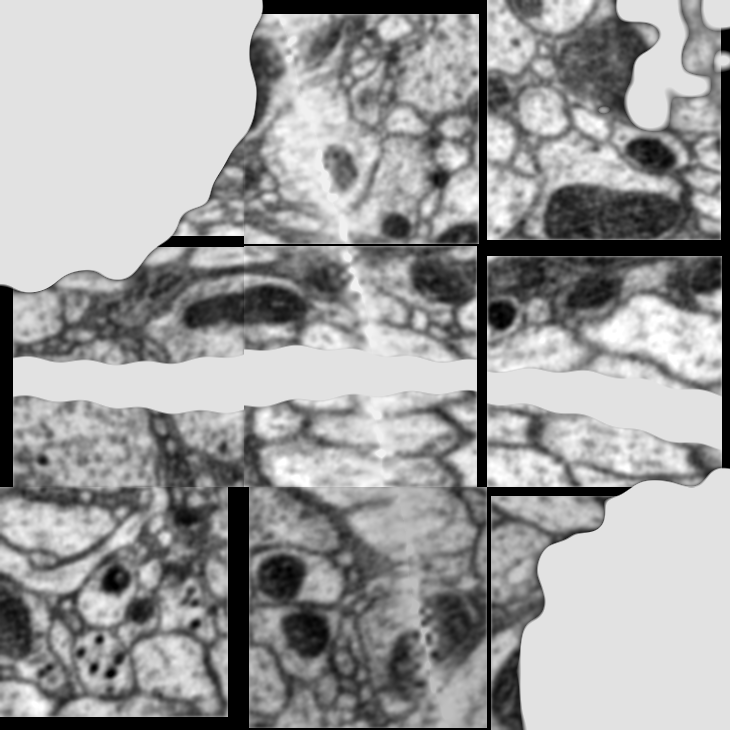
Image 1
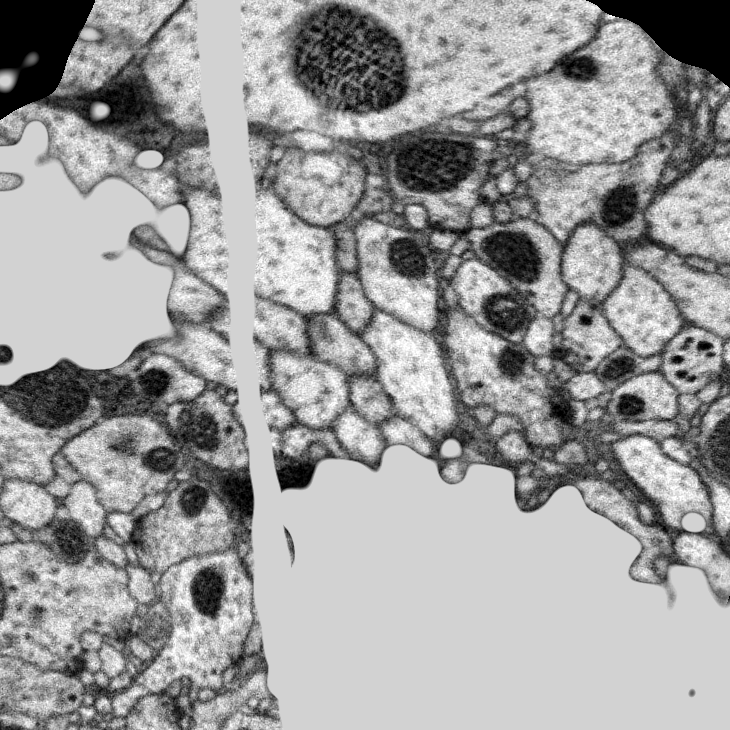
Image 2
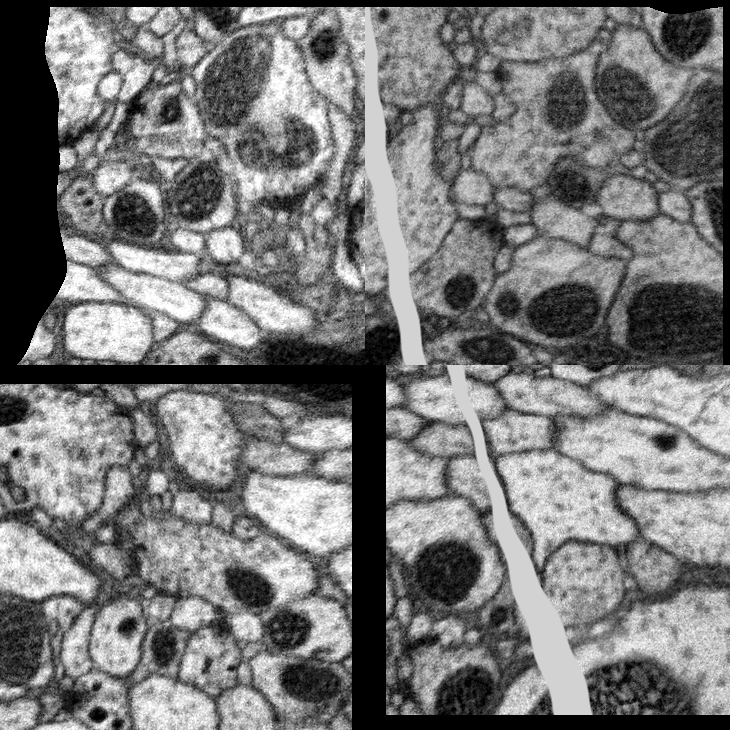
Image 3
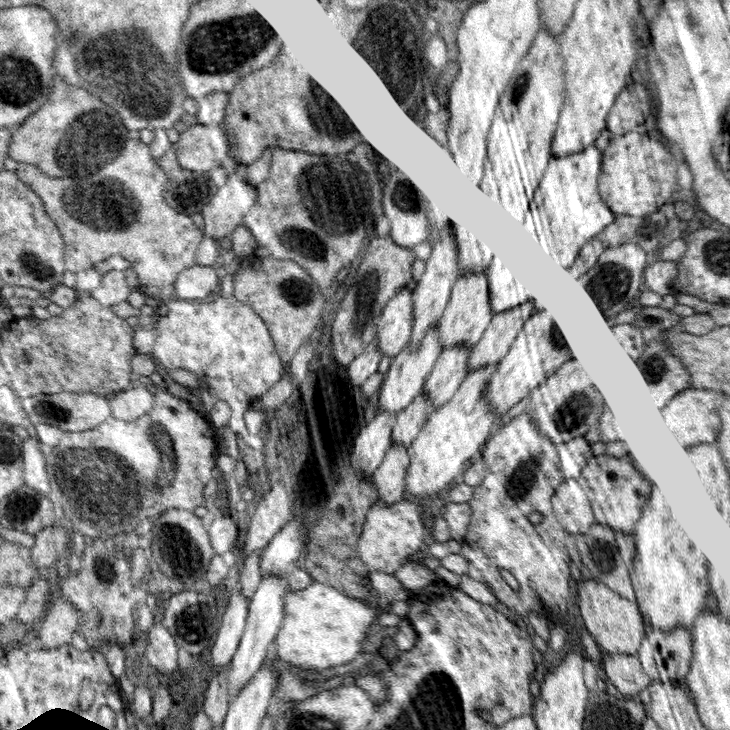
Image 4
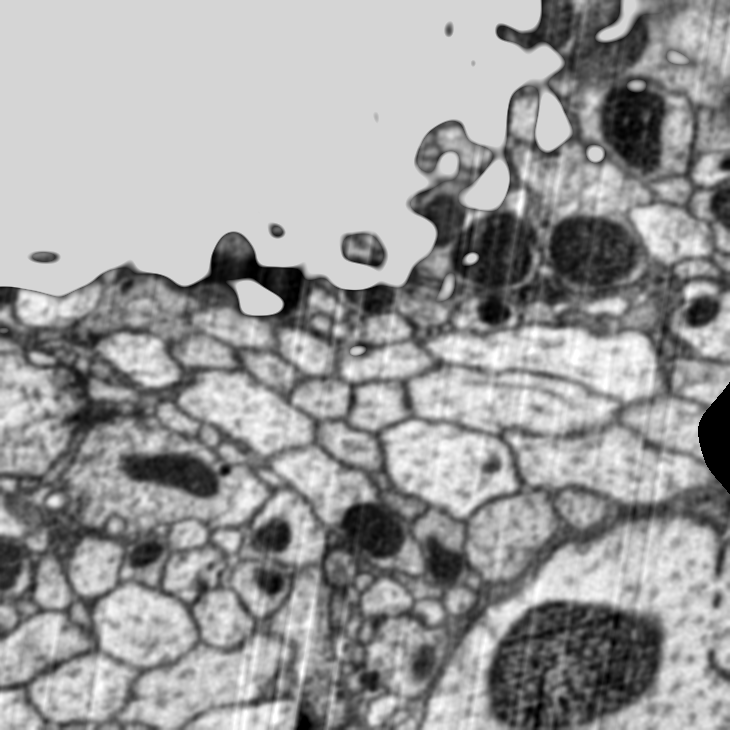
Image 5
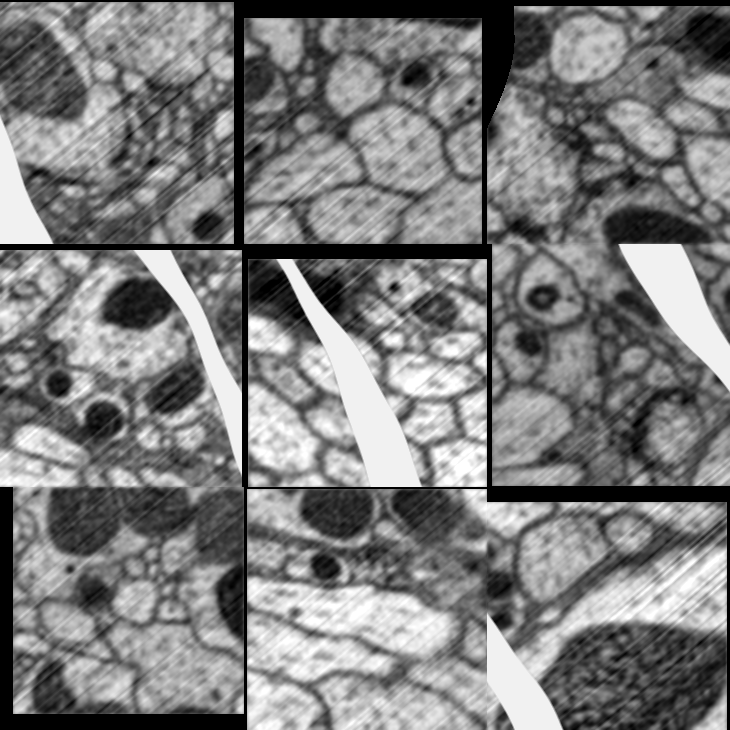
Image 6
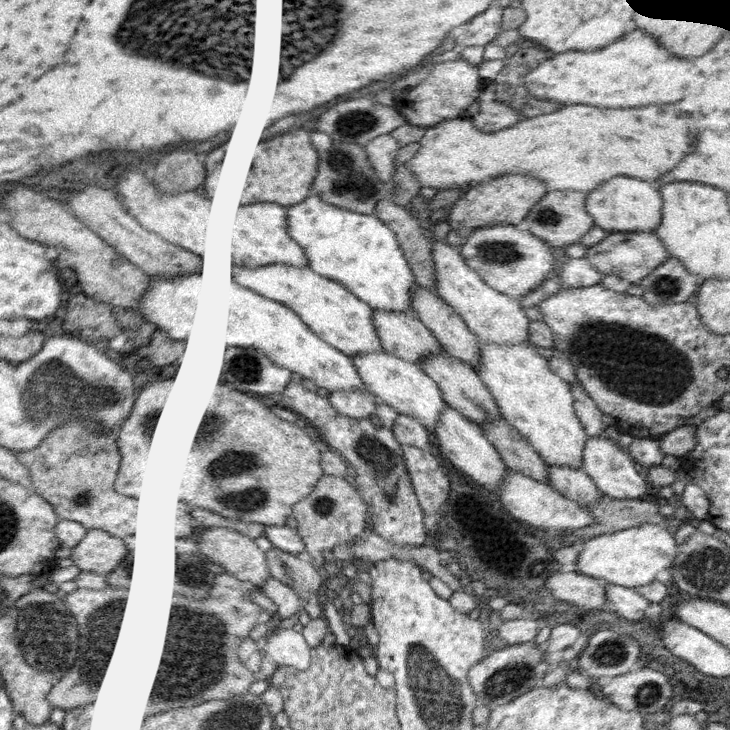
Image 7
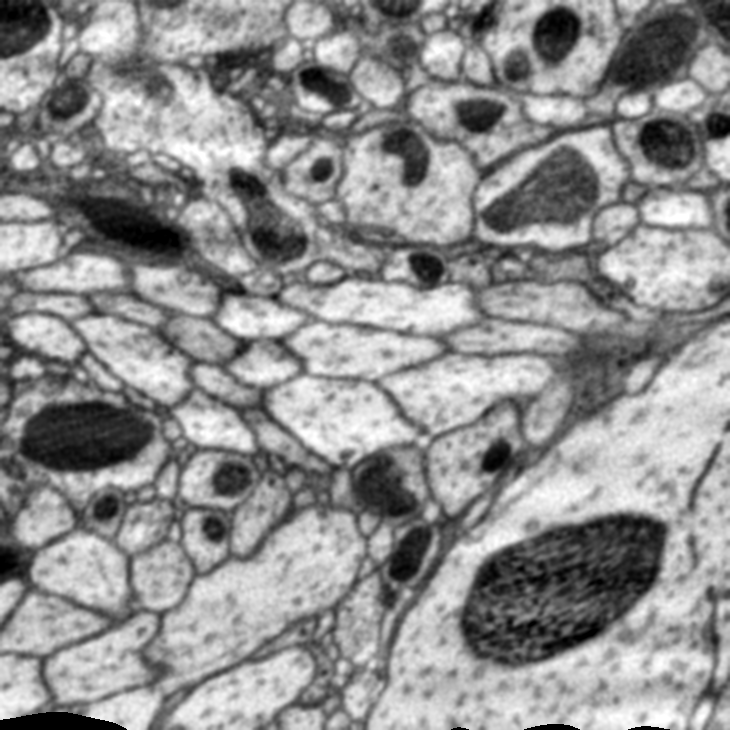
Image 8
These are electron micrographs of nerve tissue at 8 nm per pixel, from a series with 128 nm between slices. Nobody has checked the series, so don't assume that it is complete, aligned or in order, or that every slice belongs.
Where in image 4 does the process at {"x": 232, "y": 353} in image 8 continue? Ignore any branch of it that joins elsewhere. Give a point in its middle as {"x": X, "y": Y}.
{"x": 449, "y": 370}

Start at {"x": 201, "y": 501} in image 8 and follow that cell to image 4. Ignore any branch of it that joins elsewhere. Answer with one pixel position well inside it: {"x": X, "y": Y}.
{"x": 572, "y": 392}

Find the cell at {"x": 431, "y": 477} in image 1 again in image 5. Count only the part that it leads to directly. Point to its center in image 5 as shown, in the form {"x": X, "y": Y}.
{"x": 359, "y": 448}

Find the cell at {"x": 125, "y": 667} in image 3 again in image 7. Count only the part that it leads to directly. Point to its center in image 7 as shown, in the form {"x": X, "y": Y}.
{"x": 724, "y": 305}

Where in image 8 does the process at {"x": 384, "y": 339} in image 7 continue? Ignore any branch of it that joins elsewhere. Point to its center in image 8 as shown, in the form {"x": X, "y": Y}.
{"x": 266, "y": 363}

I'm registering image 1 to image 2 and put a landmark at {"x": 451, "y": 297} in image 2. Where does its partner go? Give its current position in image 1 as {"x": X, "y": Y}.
{"x": 328, "y": 546}

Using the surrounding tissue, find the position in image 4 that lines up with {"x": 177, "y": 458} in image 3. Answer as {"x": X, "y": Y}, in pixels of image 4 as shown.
{"x": 430, "y": 532}

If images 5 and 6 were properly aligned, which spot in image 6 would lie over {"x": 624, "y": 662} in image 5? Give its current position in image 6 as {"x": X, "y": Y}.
{"x": 675, "y": 694}

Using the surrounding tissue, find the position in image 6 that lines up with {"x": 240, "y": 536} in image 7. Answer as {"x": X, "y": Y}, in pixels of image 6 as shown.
{"x": 59, "y": 631}

